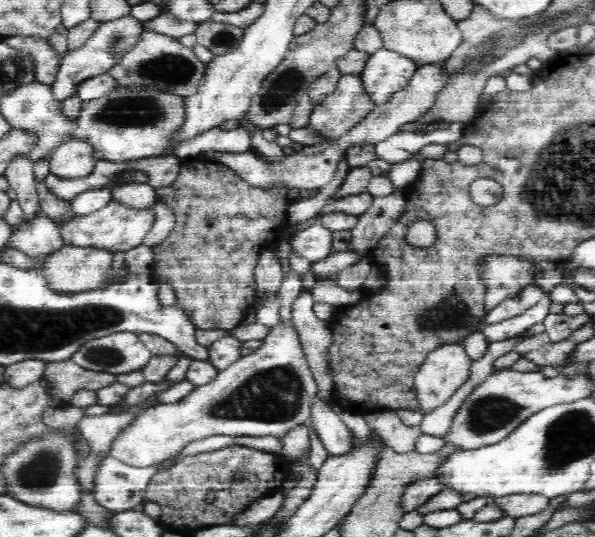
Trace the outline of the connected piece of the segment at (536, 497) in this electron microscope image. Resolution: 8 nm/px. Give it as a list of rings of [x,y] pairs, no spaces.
[[[513,492],[512,495],[500,496],[492,500],[503,511],[504,516],[517,518],[534,515],[546,509],[550,498],[538,492]]]

